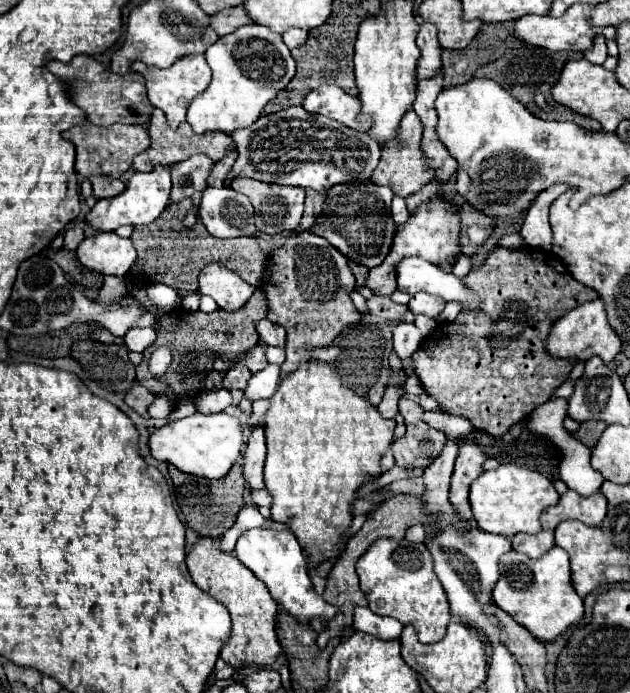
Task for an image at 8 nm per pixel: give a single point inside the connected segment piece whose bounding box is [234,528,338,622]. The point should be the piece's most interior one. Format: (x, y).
(276, 558)

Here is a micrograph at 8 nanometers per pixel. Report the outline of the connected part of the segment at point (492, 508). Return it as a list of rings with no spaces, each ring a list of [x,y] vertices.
[[[502,464],[496,470],[484,472],[470,486],[470,504],[478,528],[490,534],[500,534],[512,538],[518,532],[538,534],[540,514],[544,508],[558,504],[558,492],[552,482],[534,470],[526,470],[516,464]]]

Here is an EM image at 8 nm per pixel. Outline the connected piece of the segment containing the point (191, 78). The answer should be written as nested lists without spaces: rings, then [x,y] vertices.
[[[196,54],[196,56],[190,56],[190,58],[180,58],[174,66],[170,66],[166,70],[158,70],[154,66],[148,66],[146,72],[144,72],[144,78],[146,78],[146,88],[148,88],[148,100],[156,108],[164,110],[172,130],[176,130],[178,124],[186,120],[186,110],[188,110],[190,102],[198,94],[202,94],[212,80],[210,68],[208,68],[206,58],[202,54]]]

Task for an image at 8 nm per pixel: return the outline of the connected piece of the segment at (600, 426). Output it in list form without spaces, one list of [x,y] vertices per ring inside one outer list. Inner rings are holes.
[[[589,420],[580,424],[580,430],[578,430],[574,436],[578,436],[578,440],[582,440],[586,446],[590,446],[590,448],[592,448],[599,440],[594,439],[594,437],[600,437],[606,427],[607,424],[605,422]]]

